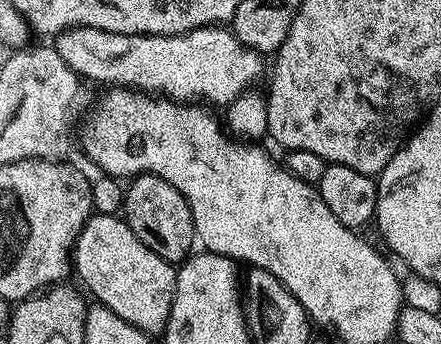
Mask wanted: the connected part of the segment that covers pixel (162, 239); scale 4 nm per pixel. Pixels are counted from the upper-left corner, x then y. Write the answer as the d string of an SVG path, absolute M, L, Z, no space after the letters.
M137 175L126 184L123 196L122 218L127 220L129 229L157 253L166 263L182 264L183 260L192 254L196 246L193 213L189 209L187 199L169 181L156 175Z

